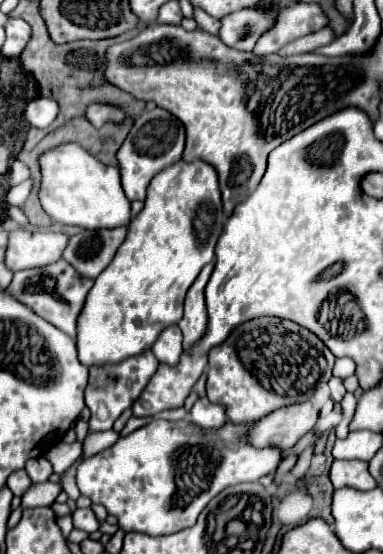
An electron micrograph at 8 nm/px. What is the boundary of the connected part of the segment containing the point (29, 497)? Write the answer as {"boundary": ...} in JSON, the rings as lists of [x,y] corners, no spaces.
{"boundary":[[[57,483],[33,484],[33,487],[21,499],[21,509],[51,505],[59,493],[61,493],[61,485]]]}

